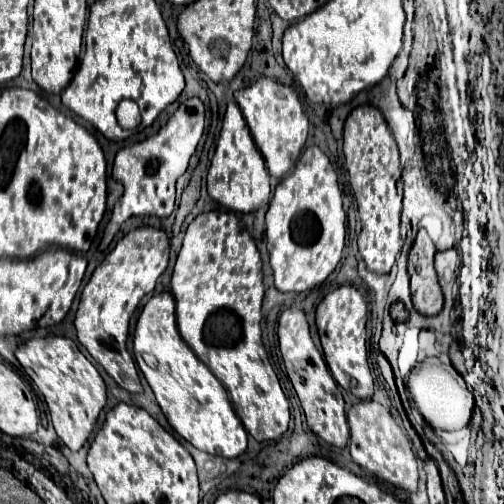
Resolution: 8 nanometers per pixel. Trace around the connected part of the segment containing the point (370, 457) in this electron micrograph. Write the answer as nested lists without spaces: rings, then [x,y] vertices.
[[[368,399],[358,401],[348,411],[348,423],[350,423],[350,455],[354,463],[368,469],[372,475],[400,487],[406,491],[418,489],[418,465],[416,455],[412,451],[412,443],[406,437],[406,433],[398,427],[398,423],[392,419],[386,407],[380,403]]]

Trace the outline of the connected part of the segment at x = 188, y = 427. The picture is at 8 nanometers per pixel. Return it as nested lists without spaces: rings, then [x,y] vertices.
[[[168,291],[154,295],[144,305],[134,329],[132,353],[162,413],[180,437],[184,437],[200,451],[228,459],[238,457],[246,451],[246,429],[232,411],[232,403],[224,385],[182,341],[176,327],[176,303]]]

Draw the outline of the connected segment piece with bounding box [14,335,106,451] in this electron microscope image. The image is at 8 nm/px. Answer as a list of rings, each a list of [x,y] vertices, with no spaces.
[[[60,335],[30,339],[22,343],[14,355],[18,359],[20,371],[44,395],[58,437],[64,441],[66,447],[78,451],[86,443],[102,407],[106,405],[106,385],[100,373],[84,357],[84,353],[78,349],[78,345],[72,339]]]

